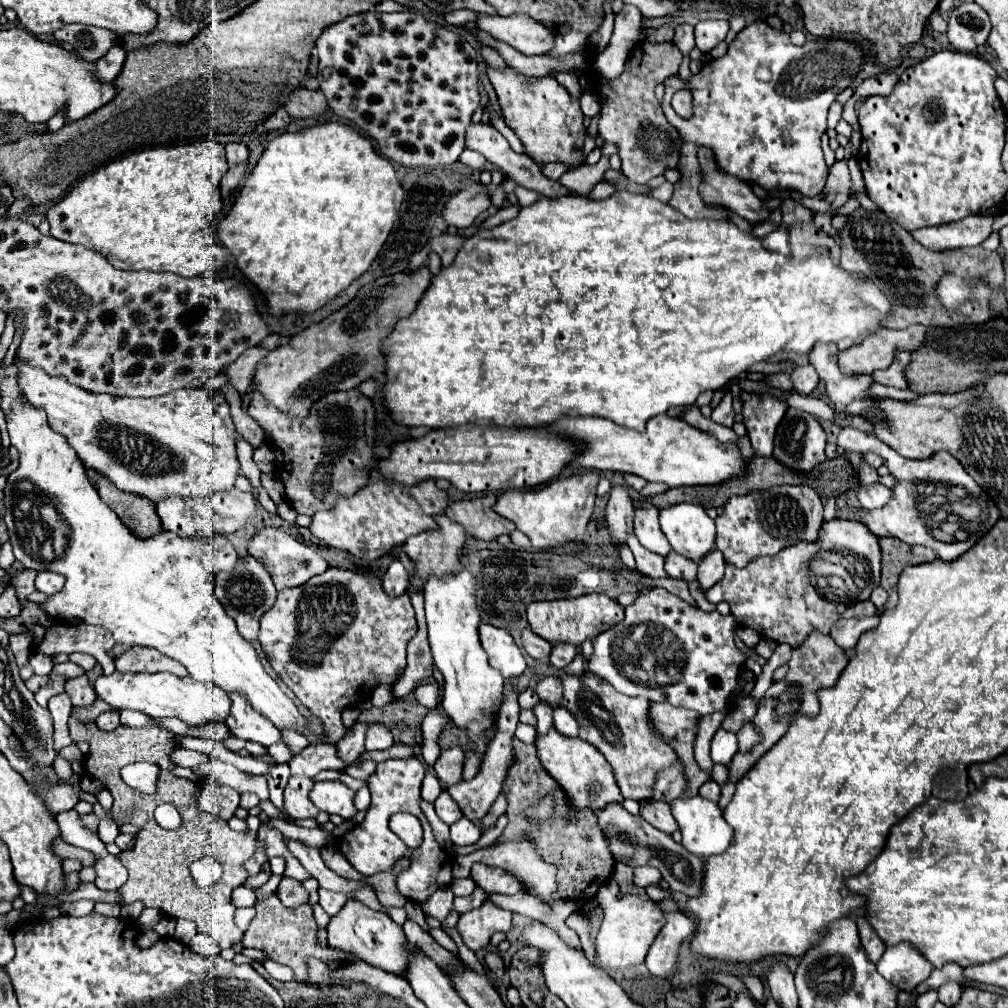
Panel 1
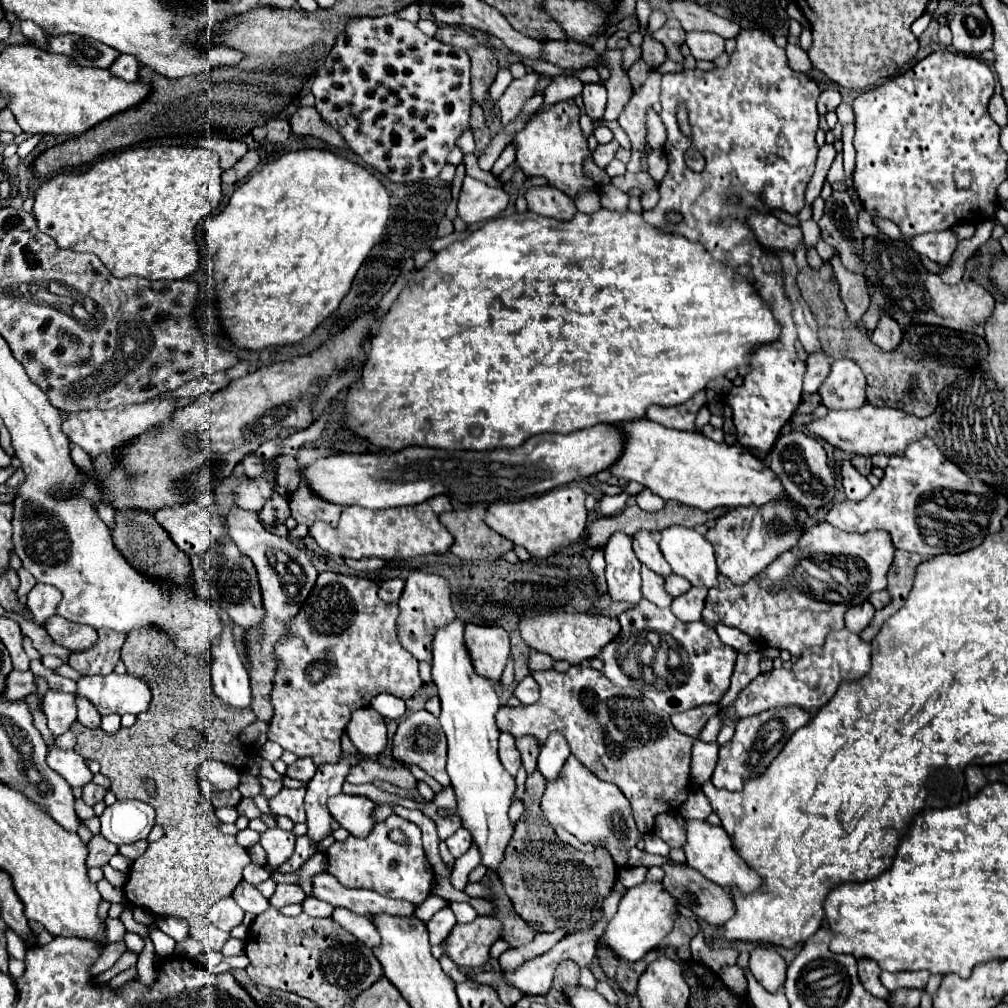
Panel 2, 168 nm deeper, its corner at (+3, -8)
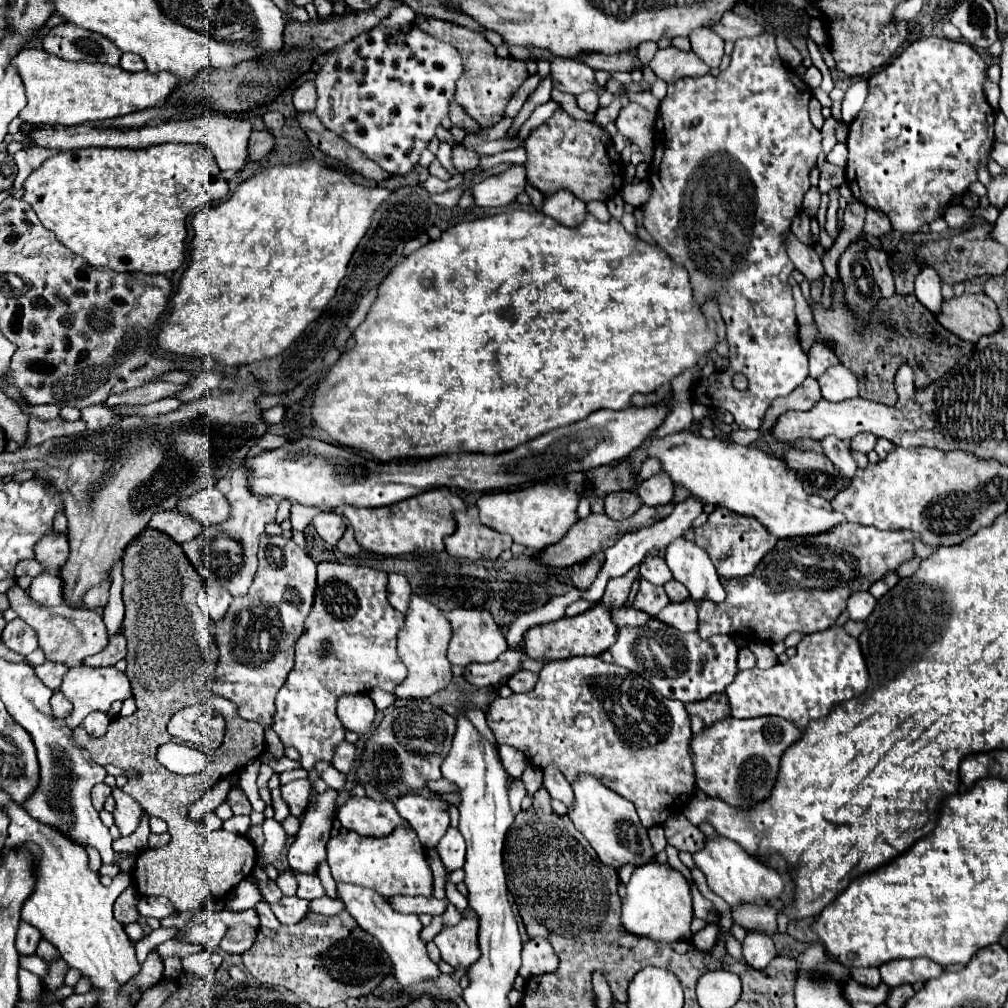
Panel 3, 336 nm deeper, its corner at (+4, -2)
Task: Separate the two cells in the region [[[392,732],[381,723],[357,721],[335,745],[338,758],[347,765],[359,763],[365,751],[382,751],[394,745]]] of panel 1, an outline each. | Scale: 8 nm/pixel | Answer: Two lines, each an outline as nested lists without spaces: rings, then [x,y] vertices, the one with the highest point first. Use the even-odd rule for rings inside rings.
[[[357,721],[354,727],[349,728],[346,735],[335,745],[338,758],[347,765],[359,763],[362,754],[366,751],[365,737],[369,722]]]
[[[369,722],[365,737],[366,751],[382,751],[394,745],[392,732],[381,723]]]

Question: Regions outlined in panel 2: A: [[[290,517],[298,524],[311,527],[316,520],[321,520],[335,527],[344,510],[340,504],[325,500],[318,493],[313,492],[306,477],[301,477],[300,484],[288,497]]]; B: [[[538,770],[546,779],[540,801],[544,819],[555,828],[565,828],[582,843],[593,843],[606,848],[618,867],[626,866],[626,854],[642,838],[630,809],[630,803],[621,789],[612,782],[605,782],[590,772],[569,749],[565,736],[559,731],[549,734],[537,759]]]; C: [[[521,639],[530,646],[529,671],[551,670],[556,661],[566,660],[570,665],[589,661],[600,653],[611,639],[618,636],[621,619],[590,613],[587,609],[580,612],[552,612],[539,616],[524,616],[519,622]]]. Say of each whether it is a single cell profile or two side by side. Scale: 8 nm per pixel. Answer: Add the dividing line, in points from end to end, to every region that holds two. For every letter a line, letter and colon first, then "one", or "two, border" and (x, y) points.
A: one
B: two, border (570, 753), (562, 764), (557, 777), (546, 780)
C: two, border (531, 650), (543, 651), (554, 660)

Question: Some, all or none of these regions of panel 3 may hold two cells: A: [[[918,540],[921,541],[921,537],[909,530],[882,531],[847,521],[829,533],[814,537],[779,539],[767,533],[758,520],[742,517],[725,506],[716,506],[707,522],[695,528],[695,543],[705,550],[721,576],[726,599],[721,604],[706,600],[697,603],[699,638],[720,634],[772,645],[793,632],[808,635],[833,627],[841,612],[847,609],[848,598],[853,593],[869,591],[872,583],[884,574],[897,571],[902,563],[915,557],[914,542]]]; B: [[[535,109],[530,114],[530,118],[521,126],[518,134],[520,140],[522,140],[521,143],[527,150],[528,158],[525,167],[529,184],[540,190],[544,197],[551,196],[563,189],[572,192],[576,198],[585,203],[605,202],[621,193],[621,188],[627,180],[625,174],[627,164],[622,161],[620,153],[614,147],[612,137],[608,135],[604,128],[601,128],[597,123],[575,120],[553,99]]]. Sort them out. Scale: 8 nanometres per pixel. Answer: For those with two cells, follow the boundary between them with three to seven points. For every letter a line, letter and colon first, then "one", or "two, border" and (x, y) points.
A: two, border (778, 538), (751, 573), (741, 577), (721, 579)
B: two, border (560, 107), (540, 124), (522, 140)

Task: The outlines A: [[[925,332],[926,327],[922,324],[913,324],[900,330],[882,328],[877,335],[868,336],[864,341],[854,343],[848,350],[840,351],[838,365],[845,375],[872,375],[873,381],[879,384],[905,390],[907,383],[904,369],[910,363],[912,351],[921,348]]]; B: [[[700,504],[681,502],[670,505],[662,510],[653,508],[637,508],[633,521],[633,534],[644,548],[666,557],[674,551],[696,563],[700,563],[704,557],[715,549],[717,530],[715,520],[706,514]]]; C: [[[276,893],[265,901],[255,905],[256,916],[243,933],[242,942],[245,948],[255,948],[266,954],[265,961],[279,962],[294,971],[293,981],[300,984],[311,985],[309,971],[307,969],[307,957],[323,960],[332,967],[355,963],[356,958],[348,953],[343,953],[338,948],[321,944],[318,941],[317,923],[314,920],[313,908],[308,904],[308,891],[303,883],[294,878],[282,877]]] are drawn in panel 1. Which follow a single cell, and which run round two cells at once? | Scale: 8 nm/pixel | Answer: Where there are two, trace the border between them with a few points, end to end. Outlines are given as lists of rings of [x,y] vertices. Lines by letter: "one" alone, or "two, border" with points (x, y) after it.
A: two, border (910, 353), (898, 349), (886, 367), (876, 369), (870, 374)
B: two, border (659, 510), (658, 523), (672, 550)
C: two, border (276, 893), (275, 895), (278, 899), (290, 907), (307, 903)

